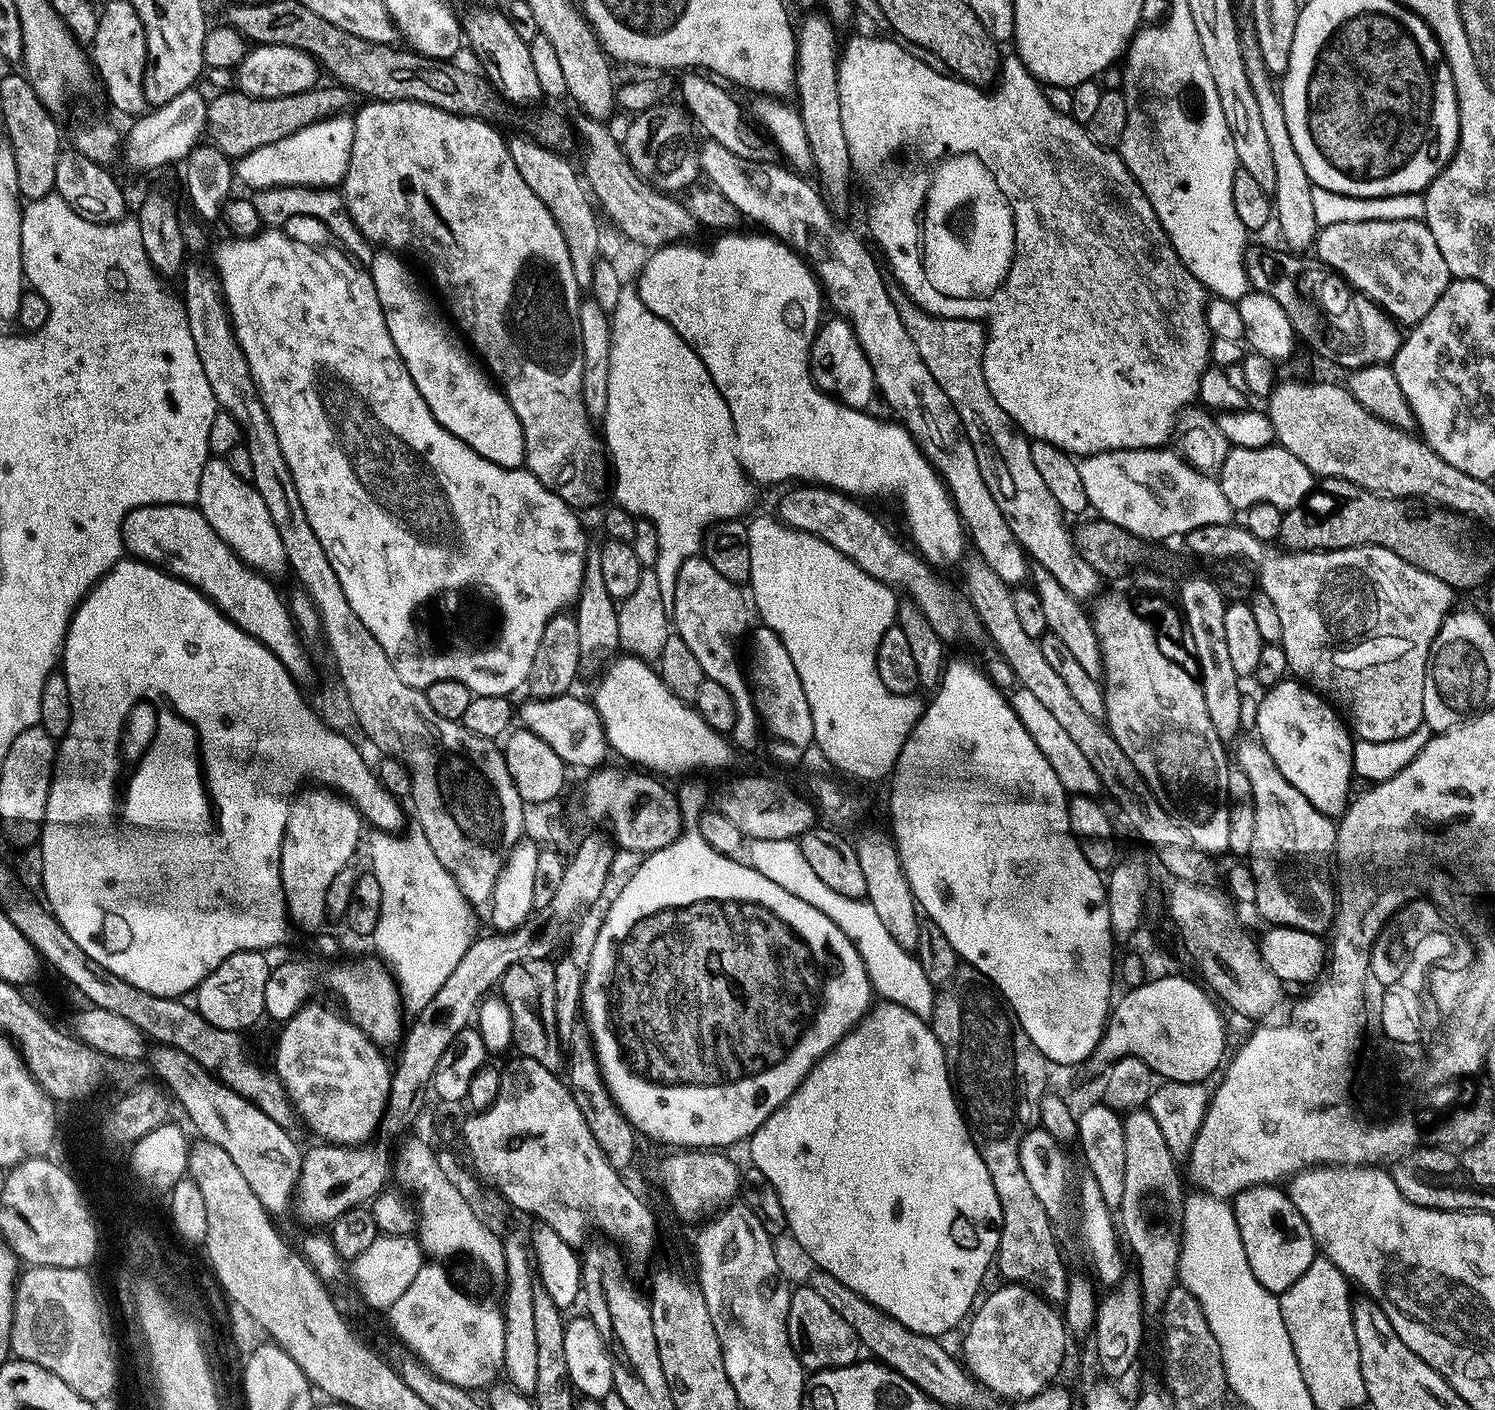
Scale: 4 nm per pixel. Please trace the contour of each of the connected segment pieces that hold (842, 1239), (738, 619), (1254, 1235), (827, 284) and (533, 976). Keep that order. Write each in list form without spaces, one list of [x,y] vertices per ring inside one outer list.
[[[873,1003],[868,1015],[863,1016],[860,1023],[851,1028],[809,1070],[794,1094],[790,1094],[788,1101],[774,1110],[774,1114],[770,1114],[770,1118],[766,1118],[762,1126],[758,1126],[758,1130],[750,1138],[751,1144],[751,1163],[762,1170],[766,1178],[770,1178],[770,1182],[778,1190],[778,1198],[782,1198],[782,1210],[786,1210],[790,1236],[808,1251],[809,1258],[816,1263],[815,1267],[819,1271],[834,1274],[838,1282],[850,1286],[850,1290],[866,1298],[866,1302],[878,1306],[878,1310],[890,1314],[890,1318],[902,1322],[902,1326],[923,1336],[944,1338],[947,1332],[954,1331],[960,1323],[961,1327],[969,1319],[981,1295],[980,1283],[983,1282],[988,1267],[992,1268],[997,1259],[1003,1212],[990,1172],[986,1170],[982,1155],[978,1154],[972,1141],[961,1101],[948,1074],[944,1051],[925,1017],[915,1016],[910,1010],[897,1004]]]
[[[697,554],[686,562],[682,562],[682,570],[678,570],[678,578],[674,582],[674,610],[670,614],[674,621],[675,635],[680,636],[682,642],[686,642],[686,646],[690,646],[694,658],[698,658],[698,663],[702,665],[705,677],[718,682],[718,686],[724,687],[726,694],[730,694],[736,711],[736,721],[730,733],[730,740],[737,749],[754,747],[759,742],[760,736],[762,740],[762,721],[760,715],[756,713],[756,704],[752,701],[752,689],[742,671],[742,652],[740,656],[739,650],[736,649],[740,644],[740,639],[744,636],[744,631],[746,631],[745,636],[749,631],[748,608],[750,612],[750,604],[745,593],[743,596],[740,591],[742,591],[741,585],[718,574],[703,555]]]
[[[1258,1184],[1255,1188],[1239,1192],[1231,1205],[1242,1246],[1246,1250],[1246,1262],[1250,1262],[1254,1278],[1258,1278],[1266,1290],[1277,1294],[1294,1286],[1294,1282],[1306,1274],[1316,1259],[1318,1249],[1316,1240],[1310,1234],[1310,1226],[1306,1226],[1306,1218],[1298,1214],[1287,1191],[1276,1186]]]
[[[710,139],[703,141],[700,148],[700,167],[703,179],[711,187],[716,188],[738,208],[741,215],[754,223],[761,224],[765,233],[771,234],[784,241],[795,251],[804,257],[816,279],[822,285],[823,295],[827,303],[837,308],[835,310],[841,317],[852,325],[853,332],[861,344],[861,350],[869,359],[873,367],[873,376],[876,379],[876,387],[879,395],[884,395],[884,400],[897,412],[908,433],[916,440],[916,445],[924,451],[924,456],[936,468],[946,487],[948,495],[956,504],[956,509],[964,522],[967,535],[970,537],[970,544],[976,547],[975,555],[998,574],[998,578],[1009,586],[1020,586],[1029,579],[1030,560],[1019,542],[1014,538],[1002,510],[998,510],[998,502],[994,502],[994,494],[990,494],[990,486],[982,479],[982,470],[978,470],[978,457],[974,454],[974,446],[970,446],[970,438],[966,438],[966,430],[958,418],[958,410],[950,406],[950,398],[934,382],[934,374],[926,370],[926,362],[922,362],[922,354],[918,354],[918,346],[914,346],[914,338],[906,334],[906,326],[902,326],[902,318],[898,318],[898,310],[892,301],[890,288],[884,285],[884,276],[876,265],[867,246],[855,236],[839,219],[832,216],[827,209],[819,187],[810,179],[805,178],[801,173],[780,164],[768,164],[764,160],[747,160],[738,154],[730,154],[726,146],[718,146],[718,142]]]
[[[551,959],[544,960],[526,960],[520,964],[512,964],[506,970],[505,974],[498,983],[499,995],[508,1003],[508,1009],[512,1015],[512,1038],[514,1048],[519,1055],[526,1058],[534,1058],[534,1062],[542,1062],[546,1070],[559,1073],[566,1064],[565,1045],[558,1042],[556,1035],[555,1022],[555,976],[557,974],[557,965]]]

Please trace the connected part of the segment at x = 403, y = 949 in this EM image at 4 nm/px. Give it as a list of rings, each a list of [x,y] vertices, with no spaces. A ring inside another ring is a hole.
[[[388,830],[380,831],[384,832],[376,832],[372,836],[370,872],[378,878],[378,886],[382,886],[382,914],[370,940],[371,943],[376,943],[376,948],[380,951],[377,952],[379,957],[391,968],[400,986],[403,1007],[409,1013],[417,1014],[427,1006],[438,990],[442,989],[442,984],[453,973],[458,962],[461,962],[462,956],[466,954],[467,948],[477,935],[476,924],[472,921],[474,908],[465,898],[458,882],[454,882],[446,866],[438,862],[438,854],[430,850],[426,838],[420,831],[412,830],[409,836],[393,834]]]

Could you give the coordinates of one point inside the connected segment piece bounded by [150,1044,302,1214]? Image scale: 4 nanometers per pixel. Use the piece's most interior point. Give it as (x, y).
(269, 1159)

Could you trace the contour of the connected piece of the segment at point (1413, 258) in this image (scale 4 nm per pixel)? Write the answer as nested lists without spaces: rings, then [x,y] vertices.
[[[1423,220],[1325,224],[1316,235],[1315,250],[1325,269],[1343,276],[1347,284],[1369,296],[1400,326],[1411,326],[1426,318],[1454,279],[1438,242],[1434,242],[1434,234]]]

